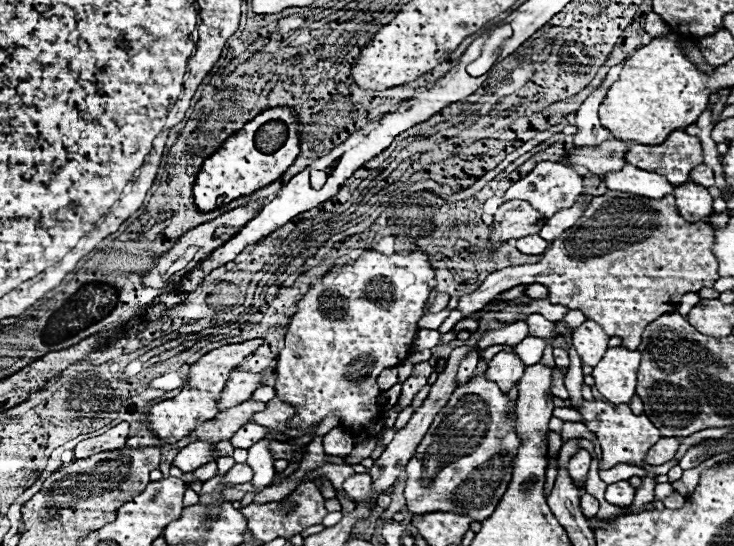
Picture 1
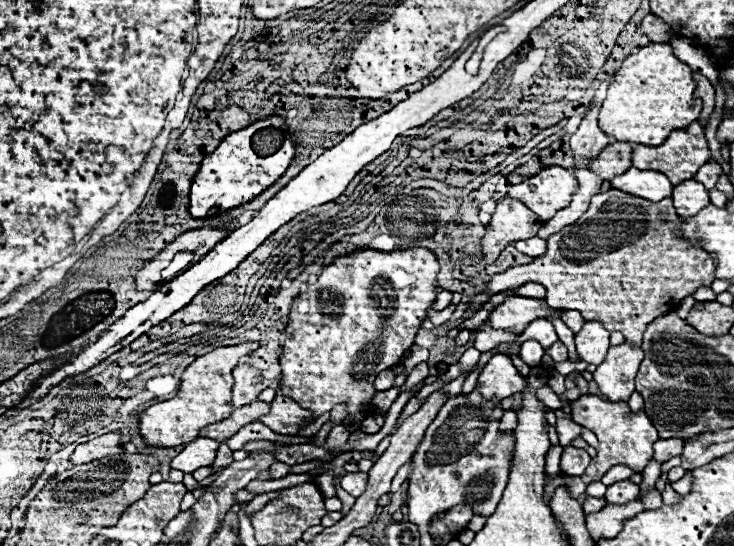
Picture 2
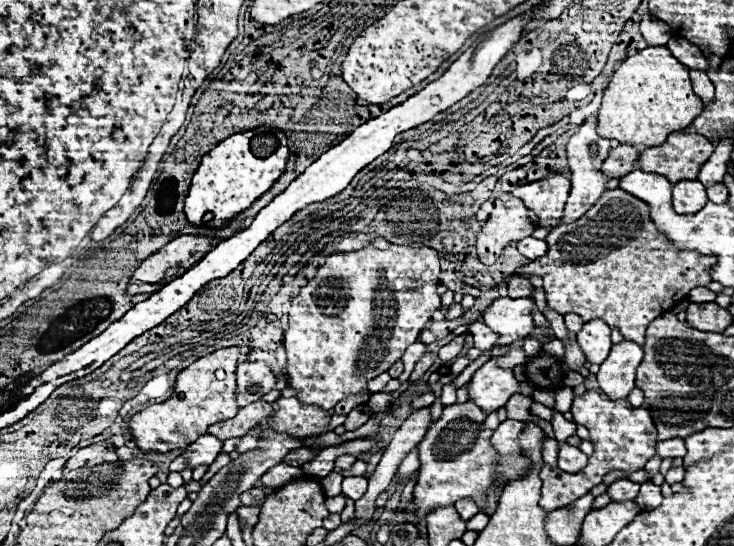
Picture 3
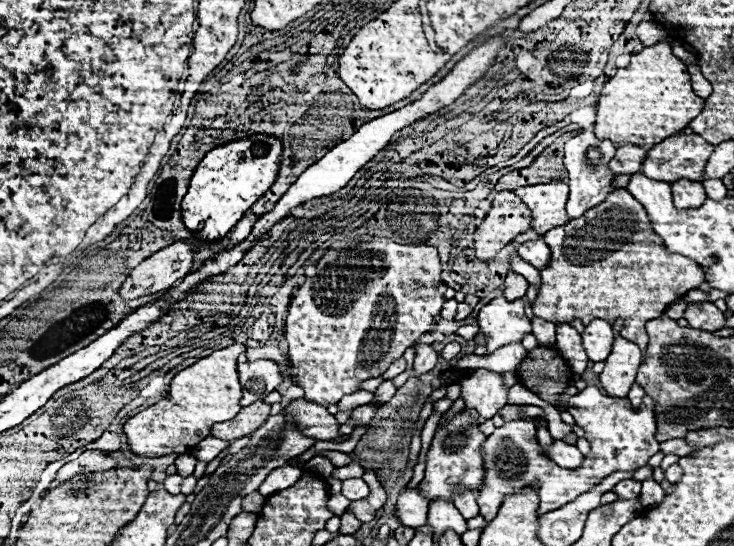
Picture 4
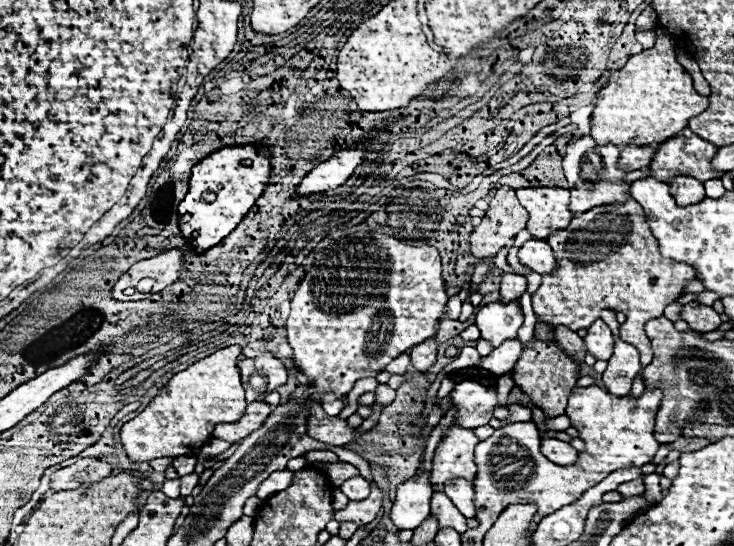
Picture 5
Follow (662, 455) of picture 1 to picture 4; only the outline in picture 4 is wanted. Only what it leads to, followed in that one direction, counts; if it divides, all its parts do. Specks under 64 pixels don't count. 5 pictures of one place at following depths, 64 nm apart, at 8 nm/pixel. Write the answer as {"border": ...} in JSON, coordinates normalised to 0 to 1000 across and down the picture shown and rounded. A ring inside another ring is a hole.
{"border":[[[921,802],[921,806],[910,806],[910,810],[899,810],[899,828],[905,832],[921,832],[921,835],[937,835],[943,828],[943,821],[935,813],[932,802]]]}

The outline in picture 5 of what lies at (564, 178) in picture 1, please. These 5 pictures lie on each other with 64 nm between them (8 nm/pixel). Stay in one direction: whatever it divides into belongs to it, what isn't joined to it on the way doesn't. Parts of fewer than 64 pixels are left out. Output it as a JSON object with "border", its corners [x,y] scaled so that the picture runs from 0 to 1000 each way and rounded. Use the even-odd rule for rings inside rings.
{"border":[[[706,344],[703,359],[722,392],[717,418],[728,436],[747,436],[755,421],[771,418],[777,410],[777,352],[771,344]]]}

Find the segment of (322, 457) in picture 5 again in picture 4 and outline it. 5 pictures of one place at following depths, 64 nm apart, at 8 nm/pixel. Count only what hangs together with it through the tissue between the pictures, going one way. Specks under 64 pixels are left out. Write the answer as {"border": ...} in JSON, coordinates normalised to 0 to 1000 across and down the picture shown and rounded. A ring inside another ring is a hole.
{"border":[[[439,826],[433,833],[444,835],[456,855],[466,855],[480,846],[474,832],[462,826]]]}

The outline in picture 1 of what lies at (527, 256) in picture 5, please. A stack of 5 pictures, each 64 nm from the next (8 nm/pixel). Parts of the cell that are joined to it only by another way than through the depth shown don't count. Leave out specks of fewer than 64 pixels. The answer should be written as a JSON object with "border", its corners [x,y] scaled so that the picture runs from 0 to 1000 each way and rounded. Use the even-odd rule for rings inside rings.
{"border":[[[722,429],[717,436],[706,436],[703,454],[711,465],[741,465],[741,458],[747,454],[747,443],[741,436],[736,436],[733,429]]]}

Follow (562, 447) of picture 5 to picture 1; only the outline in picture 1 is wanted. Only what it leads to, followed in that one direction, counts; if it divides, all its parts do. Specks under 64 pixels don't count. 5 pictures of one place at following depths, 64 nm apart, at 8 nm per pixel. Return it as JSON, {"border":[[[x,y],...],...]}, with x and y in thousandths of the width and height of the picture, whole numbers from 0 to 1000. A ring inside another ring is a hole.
{"border":[[[787,824],[779,839],[777,839],[777,846],[774,846],[774,864],[777,864],[777,872],[779,872],[779,879],[782,883],[793,883],[793,879],[798,879],[798,868],[801,868],[801,861],[804,861],[804,832],[798,828],[798,824]]]}

